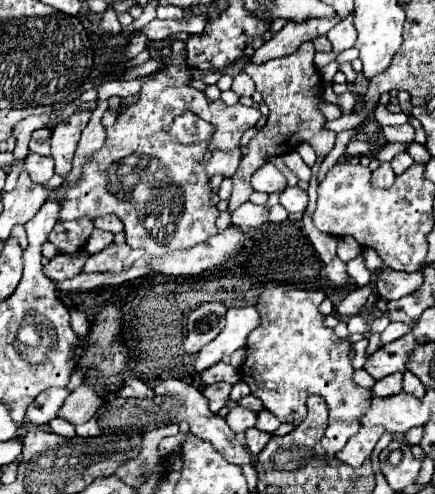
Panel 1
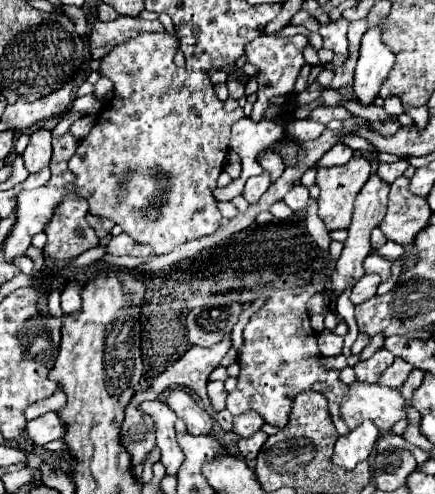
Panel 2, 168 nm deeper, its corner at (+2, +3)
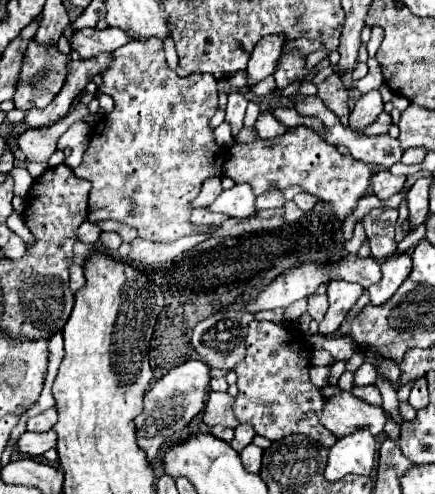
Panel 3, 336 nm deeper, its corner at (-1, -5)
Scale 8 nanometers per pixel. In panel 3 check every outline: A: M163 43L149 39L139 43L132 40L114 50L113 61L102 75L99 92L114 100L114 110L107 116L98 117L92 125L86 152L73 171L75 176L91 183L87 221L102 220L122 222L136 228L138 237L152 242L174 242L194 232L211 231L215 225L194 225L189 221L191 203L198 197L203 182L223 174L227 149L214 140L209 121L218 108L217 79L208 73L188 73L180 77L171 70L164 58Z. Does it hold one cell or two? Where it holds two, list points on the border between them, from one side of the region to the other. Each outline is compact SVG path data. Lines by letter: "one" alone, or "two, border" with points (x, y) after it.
A: one

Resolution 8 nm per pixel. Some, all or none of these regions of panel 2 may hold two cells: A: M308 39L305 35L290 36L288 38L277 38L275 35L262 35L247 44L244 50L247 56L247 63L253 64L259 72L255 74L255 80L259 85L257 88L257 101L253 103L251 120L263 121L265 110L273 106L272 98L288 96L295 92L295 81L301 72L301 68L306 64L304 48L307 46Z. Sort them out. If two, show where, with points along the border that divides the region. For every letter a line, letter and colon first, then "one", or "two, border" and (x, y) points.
A: one

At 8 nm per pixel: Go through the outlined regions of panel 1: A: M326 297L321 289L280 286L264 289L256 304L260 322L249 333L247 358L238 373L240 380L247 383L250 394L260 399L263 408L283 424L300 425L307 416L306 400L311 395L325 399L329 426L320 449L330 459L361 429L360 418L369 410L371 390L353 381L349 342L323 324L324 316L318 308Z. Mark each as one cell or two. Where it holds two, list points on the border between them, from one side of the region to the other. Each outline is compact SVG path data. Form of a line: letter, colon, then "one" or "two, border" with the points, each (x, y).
A: one

